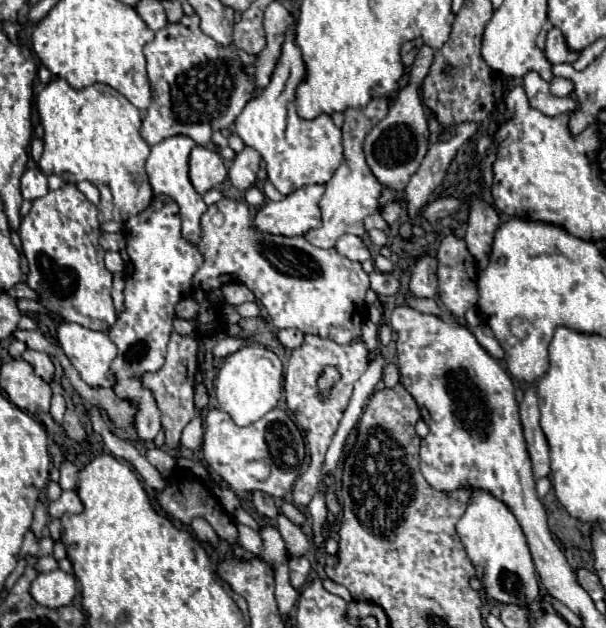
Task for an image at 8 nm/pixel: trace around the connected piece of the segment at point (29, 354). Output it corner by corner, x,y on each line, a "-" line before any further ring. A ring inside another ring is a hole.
27,348
21,354
21,358
33,366
37,376
41,376
45,382
51,382
51,378
53,378
53,362
45,352
37,352
37,350

